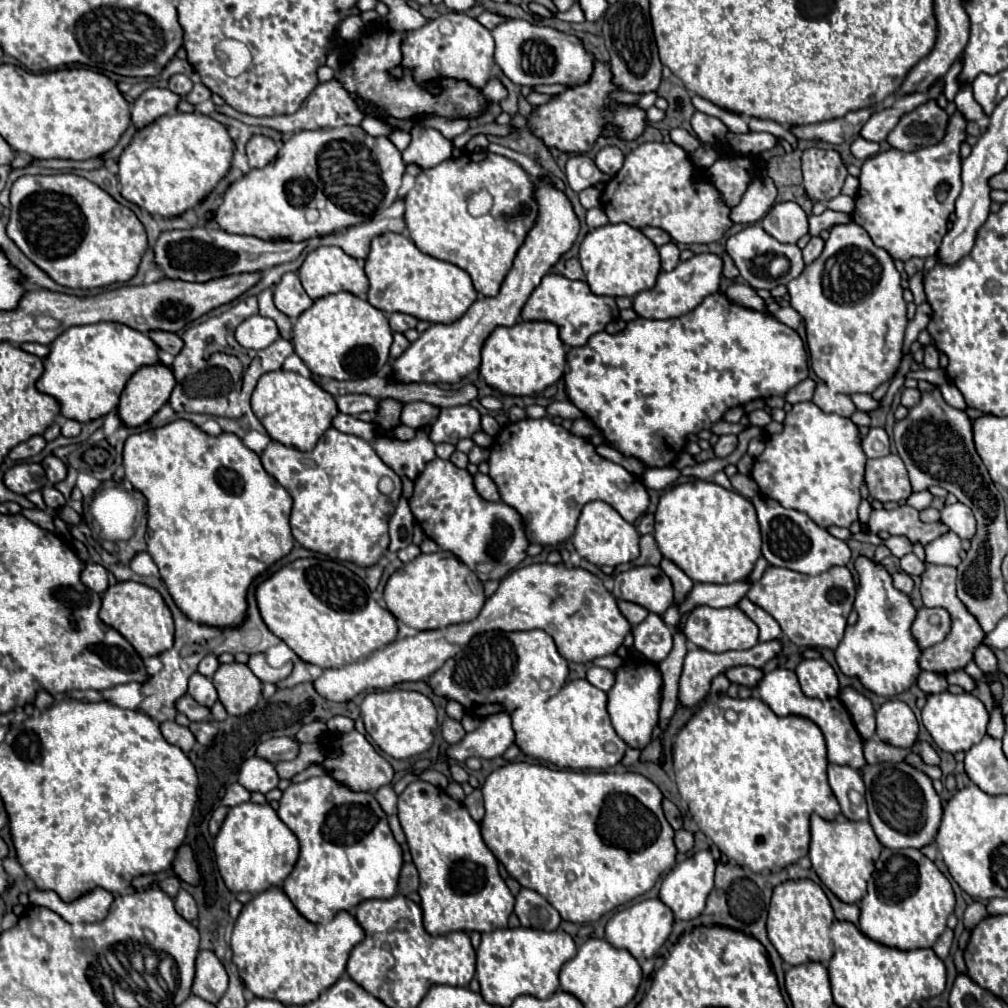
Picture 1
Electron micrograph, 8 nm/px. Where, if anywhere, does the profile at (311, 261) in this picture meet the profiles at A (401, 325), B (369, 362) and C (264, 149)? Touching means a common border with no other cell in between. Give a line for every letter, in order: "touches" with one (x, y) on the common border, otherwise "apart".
A: apart
B: touches (340, 291)
C: apart

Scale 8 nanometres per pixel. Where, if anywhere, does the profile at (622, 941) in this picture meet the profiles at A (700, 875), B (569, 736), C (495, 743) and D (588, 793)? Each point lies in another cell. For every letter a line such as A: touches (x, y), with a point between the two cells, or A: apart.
A: touches (666, 905)
B: apart
C: apart
D: touches (629, 903)

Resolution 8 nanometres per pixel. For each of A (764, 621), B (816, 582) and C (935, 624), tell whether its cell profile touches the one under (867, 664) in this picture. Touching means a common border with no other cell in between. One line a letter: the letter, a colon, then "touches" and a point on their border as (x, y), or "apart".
A: apart
B: touches (842, 638)
C: touches (913, 634)

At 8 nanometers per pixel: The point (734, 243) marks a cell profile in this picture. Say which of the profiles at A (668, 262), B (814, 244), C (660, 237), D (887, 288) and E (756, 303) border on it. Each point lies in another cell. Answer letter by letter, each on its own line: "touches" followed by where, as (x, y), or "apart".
A: apart
B: touches (802, 257)
C: apart
D: touches (797, 275)
E: touches (750, 285)

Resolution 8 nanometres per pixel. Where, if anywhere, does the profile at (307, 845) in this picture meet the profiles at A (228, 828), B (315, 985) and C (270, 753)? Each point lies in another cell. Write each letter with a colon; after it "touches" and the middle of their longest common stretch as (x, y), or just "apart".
A: touches (298, 843)
B: touches (306, 917)
C: apart

